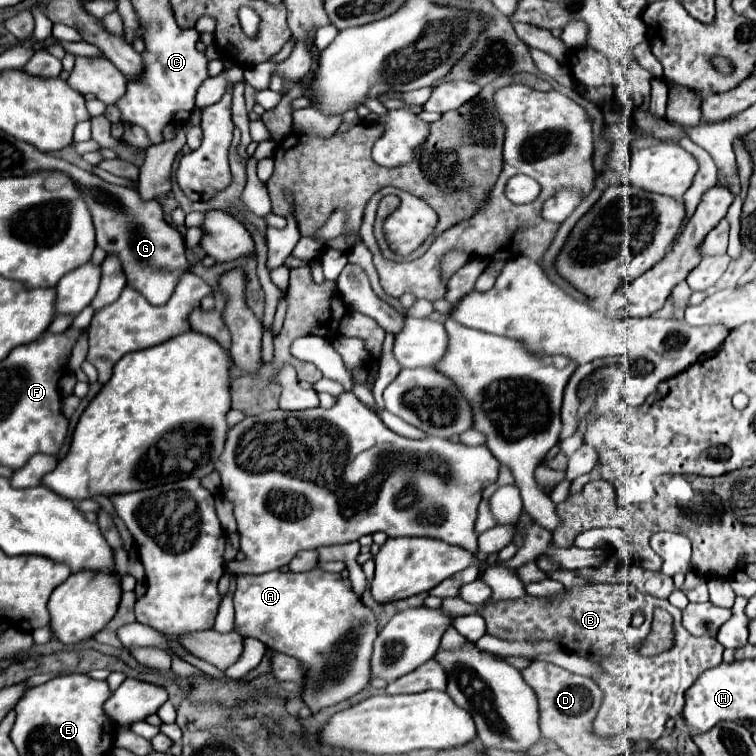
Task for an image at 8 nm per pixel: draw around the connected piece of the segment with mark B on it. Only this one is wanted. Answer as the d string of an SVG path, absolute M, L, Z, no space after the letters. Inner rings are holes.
M582 585L582 587L572 587L564 589L556 597L530 597L526 595L524 599L512 599L512 601L496 601L492 605L480 607L480 615L484 617L488 625L488 633L504 639L504 641L554 641L558 643L564 651L574 653L574 655L584 655L586 659L592 659L600 665L598 677L594 677L596 685L602 689L604 699L602 707L592 723L594 735L600 737L612 737L620 735L626 737L628 741L656 741L664 733L666 721L674 719L682 713L684 709L684 693L694 685L694 681L706 671L722 663L722 651L724 647L714 639L714 637L694 637L684 631L680 623L680 609L670 605L668 599L658 599L648 593L638 593L634 591L632 597L624 603L620 595L620 585ZM654 607L666 609L674 617L674 645L670 651L664 651L654 657L642 657L638 655L638 645L644 641L644 637L650 631L650 621L652 621L652 611ZM640 611L644 615L644 623L640 627L632 625L634 613Z

